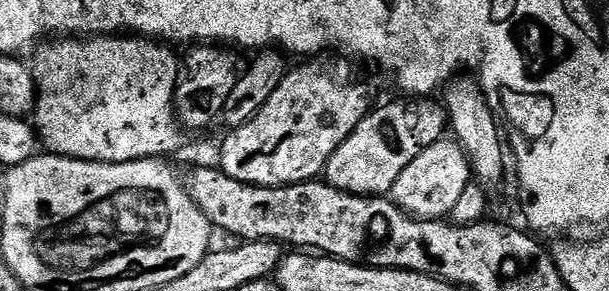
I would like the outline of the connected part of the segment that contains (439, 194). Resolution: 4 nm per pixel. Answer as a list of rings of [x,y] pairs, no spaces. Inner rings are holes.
[[[445,137],[439,143],[422,149],[422,153],[418,153],[418,157],[414,157],[414,161],[402,169],[398,181],[394,181],[390,198],[402,210],[418,219],[444,219],[451,216],[458,197],[473,179],[467,152],[459,142]]]

